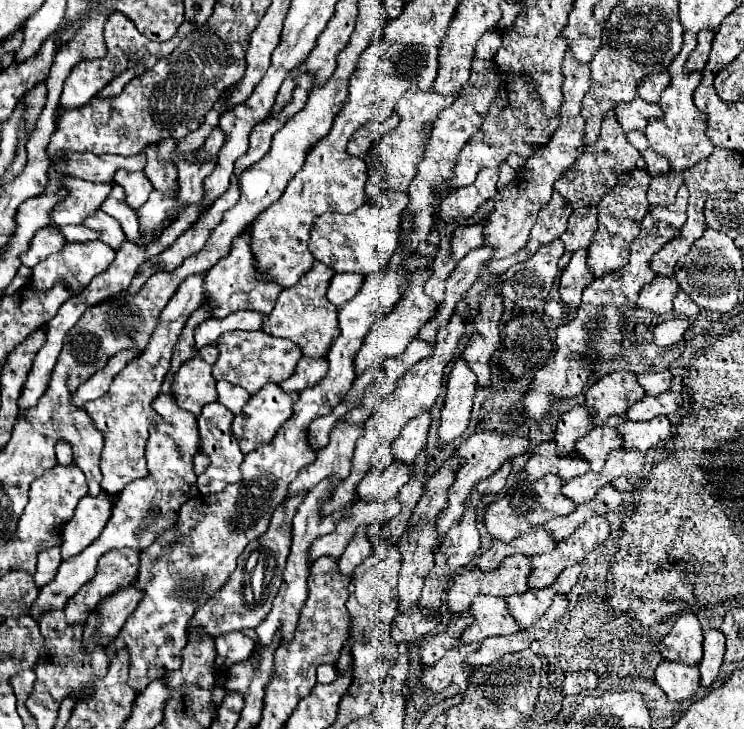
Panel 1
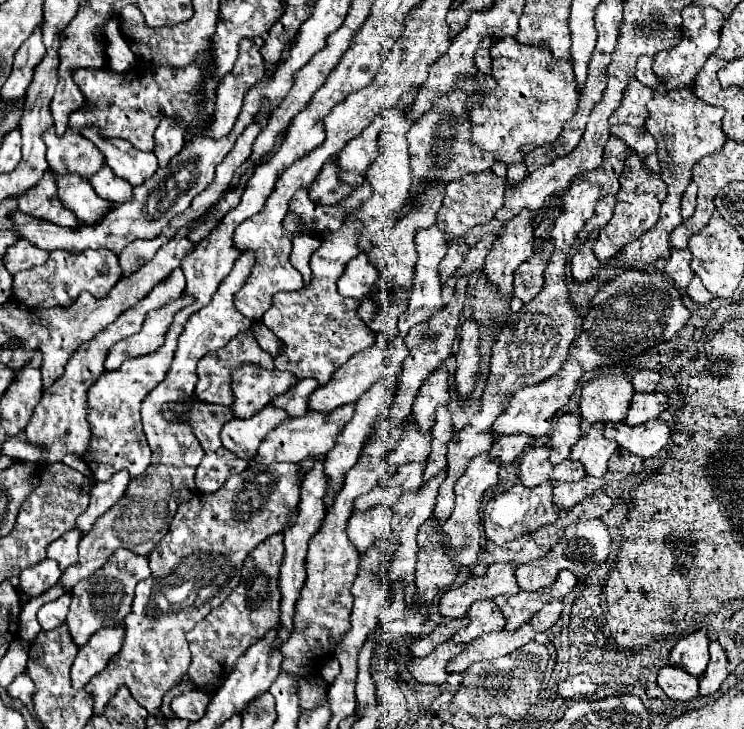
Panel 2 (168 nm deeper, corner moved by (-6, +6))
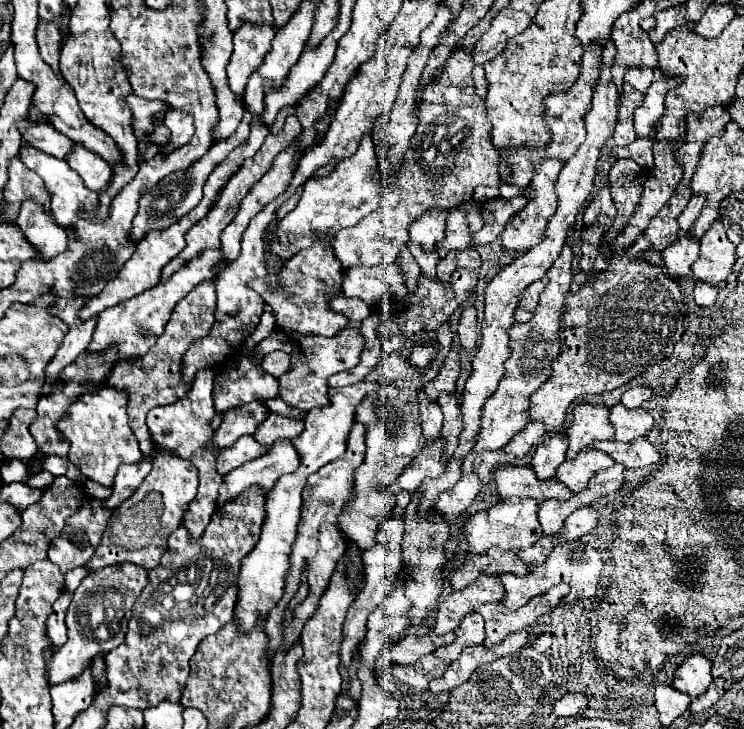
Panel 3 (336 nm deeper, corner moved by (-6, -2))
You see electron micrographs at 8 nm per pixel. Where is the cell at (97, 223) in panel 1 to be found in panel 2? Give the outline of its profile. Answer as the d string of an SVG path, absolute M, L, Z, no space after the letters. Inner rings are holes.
M56 176L56 178L62 204L68 210L72 210L84 224L94 224L110 212L112 204L108 200L98 198L94 188L86 180L78 180L78 176Z

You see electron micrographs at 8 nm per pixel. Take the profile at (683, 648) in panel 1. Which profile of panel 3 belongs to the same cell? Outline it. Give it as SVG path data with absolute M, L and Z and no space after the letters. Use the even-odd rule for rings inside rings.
M694 654L694 656L686 658L684 664L676 670L672 686L678 692L688 694L690 698L698 698L700 694L706 692L710 682L712 682L710 660L702 654Z

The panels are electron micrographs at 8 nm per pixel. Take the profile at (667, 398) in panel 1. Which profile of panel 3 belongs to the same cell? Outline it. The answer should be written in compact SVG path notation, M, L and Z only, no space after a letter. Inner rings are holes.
M622 404L610 408L610 422L616 430L614 434L616 442L632 442L636 438L646 436L652 428L652 416L646 410L642 408L628 410L622 408Z

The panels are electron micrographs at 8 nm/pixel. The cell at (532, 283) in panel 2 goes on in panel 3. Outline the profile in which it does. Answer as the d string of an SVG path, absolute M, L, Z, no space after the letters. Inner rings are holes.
M546 276L540 278L540 280L536 280L534 284L530 284L530 288L526 288L526 292L522 294L522 304L520 304L520 308L534 312L534 308L538 306L538 296L542 294L542 290L544 290L546 284L548 284Z

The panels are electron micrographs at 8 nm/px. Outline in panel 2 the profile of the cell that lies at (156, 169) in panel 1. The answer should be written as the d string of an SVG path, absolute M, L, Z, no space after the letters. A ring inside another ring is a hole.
M162 120L154 132L154 154L160 168L168 168L170 160L184 148L184 136L186 132L182 132L182 128L174 128L170 120Z

